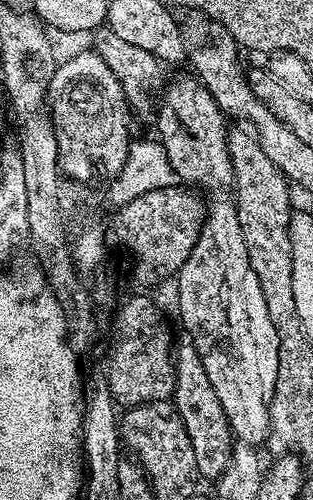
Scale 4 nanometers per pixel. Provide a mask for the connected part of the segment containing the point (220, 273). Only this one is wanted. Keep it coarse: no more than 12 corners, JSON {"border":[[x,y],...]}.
{"border":[[233,195],[175,275],[236,442],[269,437],[276,333]]}

